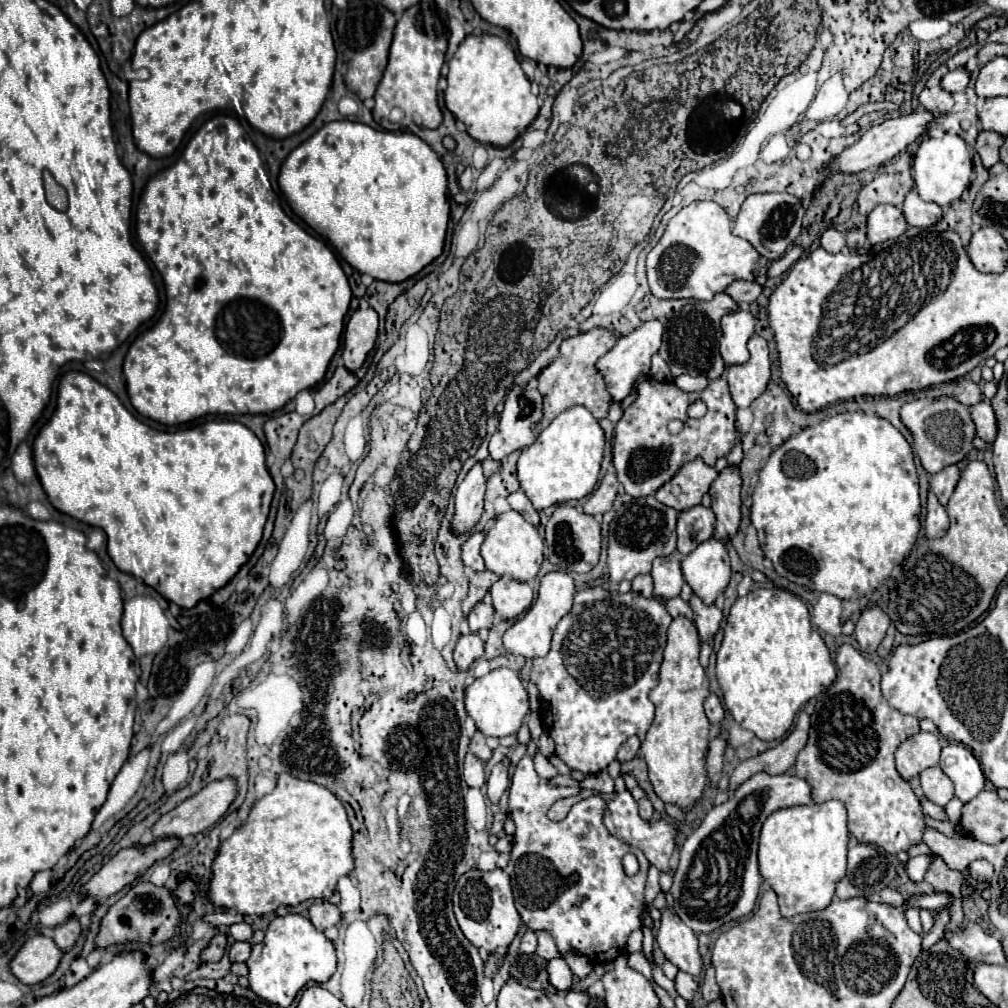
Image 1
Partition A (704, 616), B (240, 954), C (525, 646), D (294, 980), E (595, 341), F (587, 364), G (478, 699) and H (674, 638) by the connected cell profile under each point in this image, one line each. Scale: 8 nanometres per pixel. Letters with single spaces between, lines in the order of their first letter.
A
B
C
D
E F
G
H

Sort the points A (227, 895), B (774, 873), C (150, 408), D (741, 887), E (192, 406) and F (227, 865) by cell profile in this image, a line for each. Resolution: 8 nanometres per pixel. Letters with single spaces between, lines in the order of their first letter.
A F
B
C E
D

